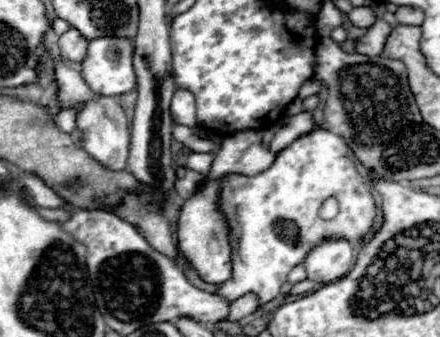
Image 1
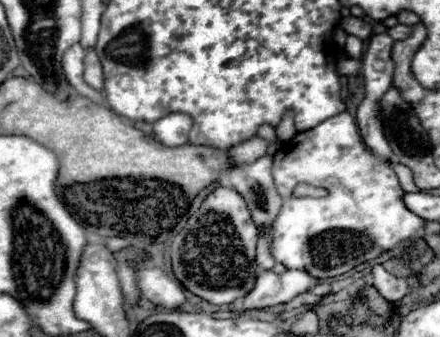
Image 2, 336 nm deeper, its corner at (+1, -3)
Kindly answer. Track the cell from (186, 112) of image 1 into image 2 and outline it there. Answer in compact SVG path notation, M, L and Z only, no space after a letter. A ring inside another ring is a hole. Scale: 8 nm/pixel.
M169 113L167 117L153 123L155 137L165 147L179 147L187 143L187 135L193 127L193 119L185 113Z

